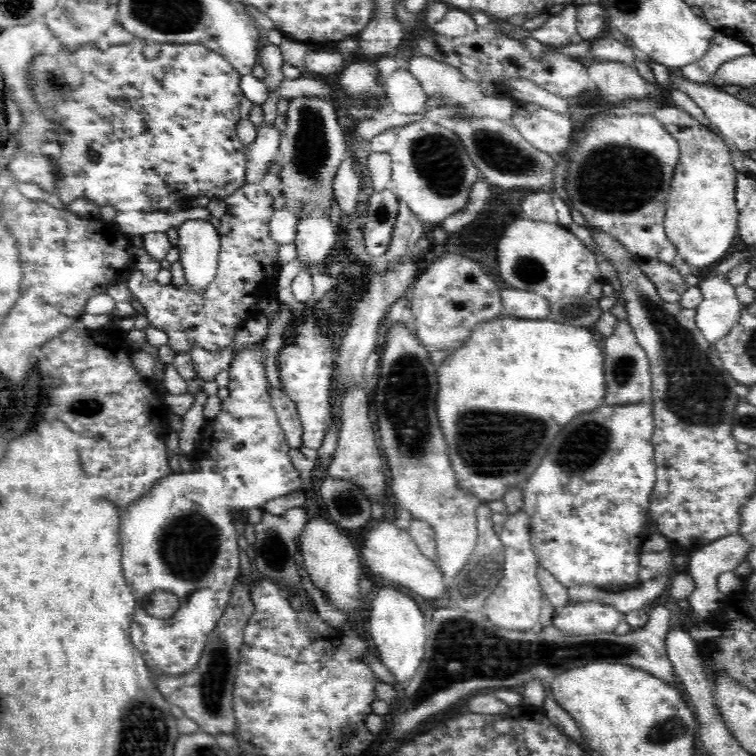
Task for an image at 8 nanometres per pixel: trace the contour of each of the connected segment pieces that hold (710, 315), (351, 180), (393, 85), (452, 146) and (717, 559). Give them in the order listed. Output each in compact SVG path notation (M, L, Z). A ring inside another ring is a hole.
M709 276L699 285L703 300L698 306L696 323L708 342L720 340L740 320L743 304L728 276Z
M350 156L338 165L332 188L336 202L338 202L340 210L343 212L344 221L349 221L355 211L360 192L359 178L356 171L354 171Z
M405 67L396 70L383 79L384 95L391 110L404 114L421 111L427 101L427 94L420 86L420 81L412 77Z
M416 121L399 127L391 156L392 187L399 202L404 202L424 223L440 223L469 204L473 185L480 171L470 160L455 131L430 121Z
M734 534L714 540L710 544L702 545L696 550L690 550L690 562L687 563L687 566L690 576L694 579L695 589L687 599L691 606L690 611L702 618L703 622L711 613L718 612L718 600L724 595L718 590L718 584L716 583L718 576L722 572L734 571L738 565L746 561L748 551L752 547L754 546L747 544L746 540L742 539L742 536Z

